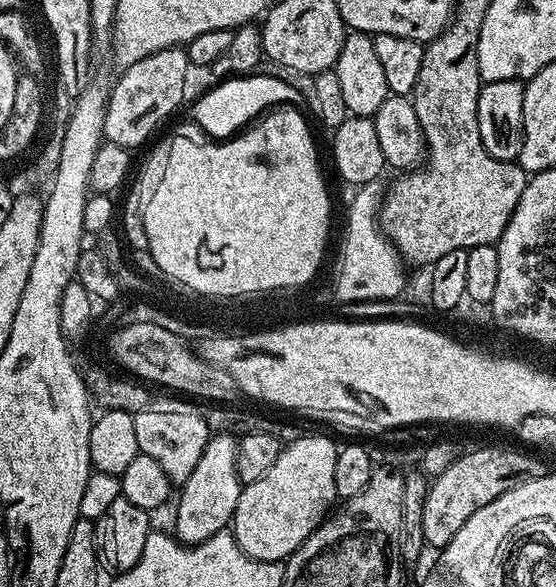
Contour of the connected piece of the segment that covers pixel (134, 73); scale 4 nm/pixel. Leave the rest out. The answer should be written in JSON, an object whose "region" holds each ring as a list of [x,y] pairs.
{"region":[[[181,46],[144,56],[144,60],[136,60],[136,64],[125,67],[119,73],[122,75],[110,86],[110,99],[102,125],[103,139],[120,144],[131,152],[137,151],[137,146],[145,147],[151,141],[150,133],[181,104],[186,94],[186,73],[191,70],[188,56]]]}

